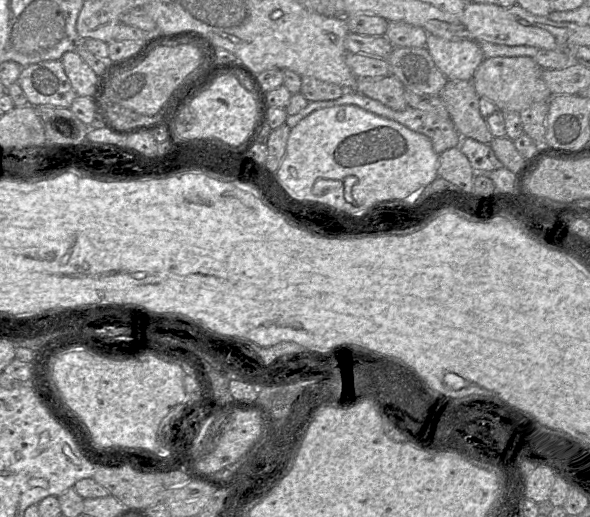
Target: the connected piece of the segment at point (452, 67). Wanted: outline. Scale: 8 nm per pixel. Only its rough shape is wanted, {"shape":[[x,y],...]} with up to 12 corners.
{"shape":[[428,34],[426,48],[448,80],[472,81],[485,59],[472,40]]}

